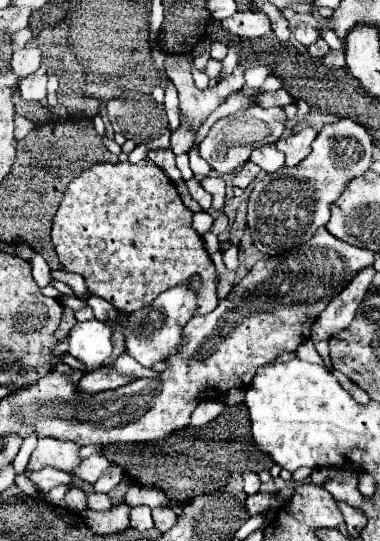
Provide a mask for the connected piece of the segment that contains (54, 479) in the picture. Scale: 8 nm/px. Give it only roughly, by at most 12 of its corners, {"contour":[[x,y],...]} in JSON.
{"contour":[[53,467],[27,473],[43,493],[65,485],[73,489],[71,473]]}

